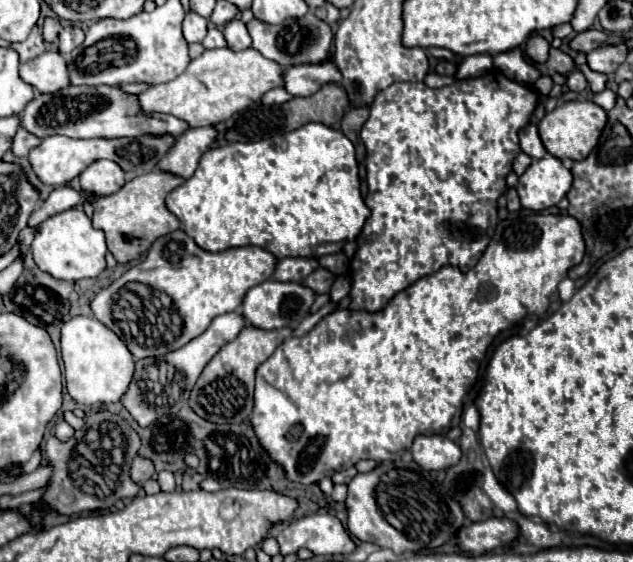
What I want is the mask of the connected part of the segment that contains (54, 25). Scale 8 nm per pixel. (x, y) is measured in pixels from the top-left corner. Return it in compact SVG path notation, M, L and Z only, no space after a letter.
M46 18L44 20L44 40L46 42L56 42L60 30L62 30L62 24L58 18Z

